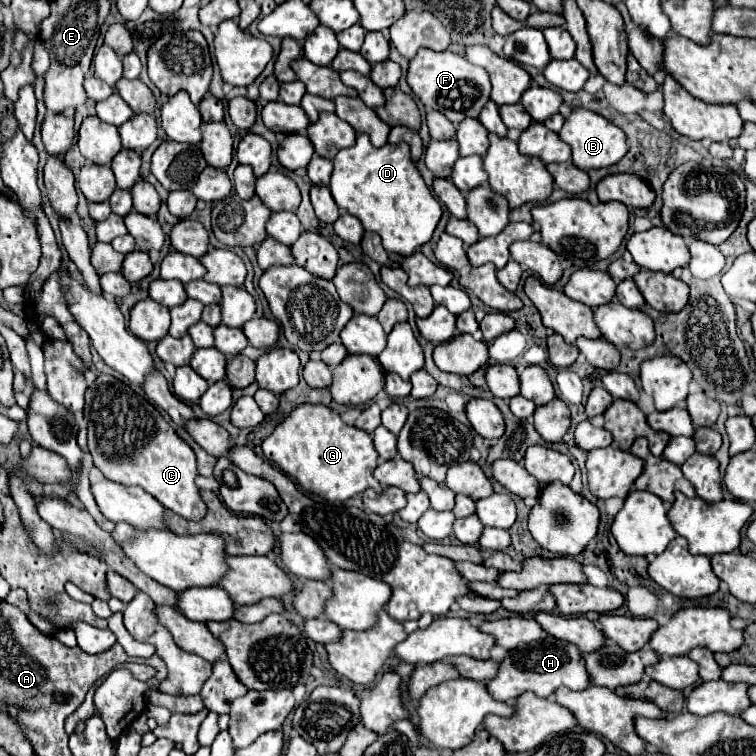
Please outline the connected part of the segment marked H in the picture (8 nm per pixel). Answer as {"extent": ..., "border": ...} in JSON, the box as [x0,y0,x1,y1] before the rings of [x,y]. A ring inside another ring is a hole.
{"extent":[487,636,591,702],"border":[[[549,636],[543,642],[535,642],[513,650],[511,656],[501,662],[499,674],[487,684],[487,690],[495,700],[511,702],[527,690],[535,692],[537,696],[551,696],[559,686],[567,686],[571,690],[585,690],[589,684],[591,678],[579,648],[571,642],[563,642]]]}

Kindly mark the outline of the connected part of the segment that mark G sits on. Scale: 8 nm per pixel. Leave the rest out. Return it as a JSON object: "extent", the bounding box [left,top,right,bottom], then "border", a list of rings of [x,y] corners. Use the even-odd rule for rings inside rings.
{"extent":[261,404,383,502],"border":[[[301,404],[297,406],[275,430],[269,438],[261,444],[263,454],[269,462],[273,462],[281,472],[285,472],[295,484],[299,484],[305,492],[317,494],[329,502],[345,502],[355,494],[365,492],[367,488],[373,488],[375,492],[383,492],[381,484],[373,478],[373,470],[377,468],[377,452],[373,448],[371,434],[365,434],[365,430],[359,430],[355,426],[345,424],[337,412],[329,410],[323,404]]]}

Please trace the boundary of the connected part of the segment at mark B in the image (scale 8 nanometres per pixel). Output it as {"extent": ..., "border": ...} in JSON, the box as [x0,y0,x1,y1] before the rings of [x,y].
{"extent":[559,108,629,170],"border":[[[577,108],[577,110],[571,112],[571,116],[565,120],[559,136],[561,136],[563,142],[567,142],[571,146],[571,150],[573,150],[573,164],[577,168],[581,168],[581,170],[613,166],[629,150],[627,142],[625,142],[625,132],[621,128],[617,128],[615,124],[611,124],[603,116],[599,116],[599,114],[591,112],[591,110],[585,110],[585,108]]]}

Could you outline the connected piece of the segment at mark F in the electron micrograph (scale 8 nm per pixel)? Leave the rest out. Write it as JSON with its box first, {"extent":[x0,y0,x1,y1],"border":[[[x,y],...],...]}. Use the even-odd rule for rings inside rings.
{"extent":[407,48,491,126],"border":[[[421,48],[417,56],[409,62],[407,84],[411,86],[413,94],[423,102],[425,110],[441,110],[455,126],[469,116],[477,118],[489,102],[491,94],[491,82],[485,68],[473,66],[463,56],[449,50],[435,52],[429,48]]]}

